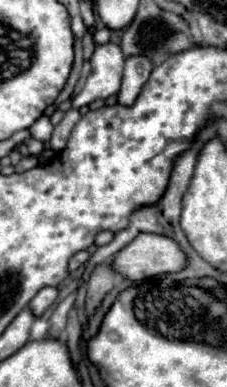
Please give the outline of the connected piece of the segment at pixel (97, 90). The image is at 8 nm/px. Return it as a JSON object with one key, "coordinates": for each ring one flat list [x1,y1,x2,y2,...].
{"coordinates":[[107,42,95,46,95,52,91,56,91,74,85,82,85,88,73,98,73,106,81,108,85,104,91,104,93,100,117,94,121,86,123,66,125,56,117,44]]}

